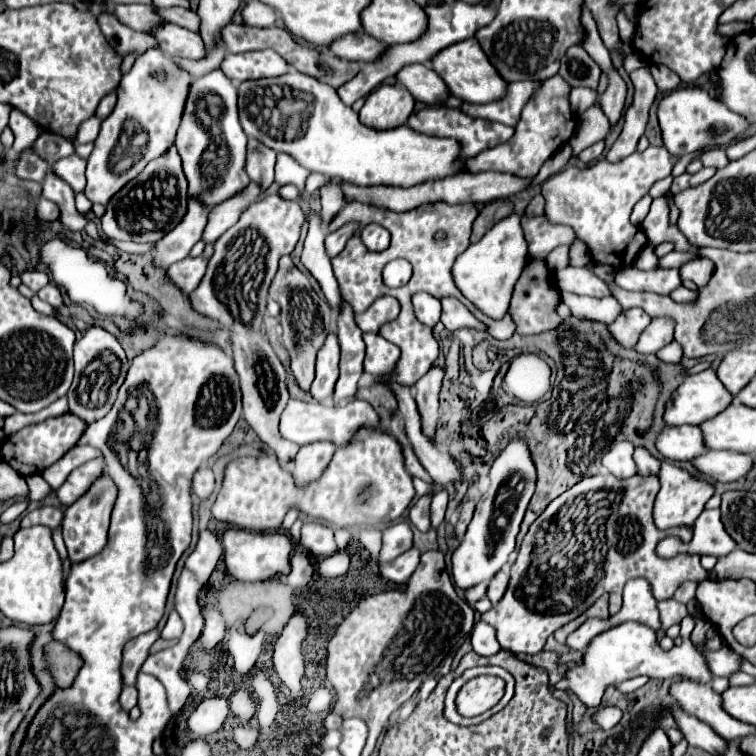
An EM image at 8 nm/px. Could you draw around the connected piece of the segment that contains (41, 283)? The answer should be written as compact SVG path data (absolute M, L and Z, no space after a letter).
M28 270L28 272L22 274L22 282L24 282L32 292L38 292L38 290L42 290L42 288L50 282L50 278L48 278L46 272L40 272L40 270Z

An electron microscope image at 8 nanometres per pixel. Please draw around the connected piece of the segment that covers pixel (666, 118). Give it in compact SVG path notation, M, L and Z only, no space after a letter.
M676 88L666 94L656 108L656 116L662 130L664 146L674 156L684 156L700 148L714 148L714 146L728 146L734 140L746 134L750 122L744 116L732 114L724 104L712 98L702 88Z

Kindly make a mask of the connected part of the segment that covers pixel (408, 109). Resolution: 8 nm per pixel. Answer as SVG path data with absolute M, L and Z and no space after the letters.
M380 84L360 110L360 122L376 130L402 126L414 110L414 98L398 84Z

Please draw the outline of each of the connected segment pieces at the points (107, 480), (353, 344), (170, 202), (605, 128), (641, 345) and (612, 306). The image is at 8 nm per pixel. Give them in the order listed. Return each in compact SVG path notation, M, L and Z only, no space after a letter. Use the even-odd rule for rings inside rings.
M104 472L100 478L96 478L96 482L88 488L88 492L84 492L66 512L64 512L64 520L62 520L62 532L64 532L64 542L68 548L68 558L70 562L80 562L84 558L92 558L96 556L104 544L106 544L106 530L110 524L110 514L114 508L118 496L118 486L114 484L114 480Z
M342 302L342 310L336 322L338 322L338 342L342 348L342 356L340 356L340 378L336 382L332 404L340 406L356 396L358 380L364 372L362 368L364 340L362 330L354 324L354 312L346 302Z
M170 146L166 154L152 160L132 182L128 182L108 202L106 214L100 218L102 230L106 232L108 238L118 238L118 240L134 240L134 242L160 240L186 214L186 204L188 204L186 188L188 188L188 182L186 182L184 172L182 172L180 156L176 152L176 146ZM134 204L140 204L140 208L136 208Z
M592 106L586 112L582 112L578 116L578 128L570 138L572 158L578 156L586 146L598 140L604 140L608 132L610 132L610 124L608 124L608 118L602 114L600 106Z
M654 318L654 322L650 322L648 330L644 330L644 334L640 336L640 340L636 344L636 352L638 354L656 354L660 348L670 344L672 340L674 340L672 320Z
M562 294L562 302L568 304L572 314L578 320L592 320L592 322L602 322L602 324L612 324L620 312L622 306L616 302L612 296L604 298L588 298L588 296L574 296L574 294Z

